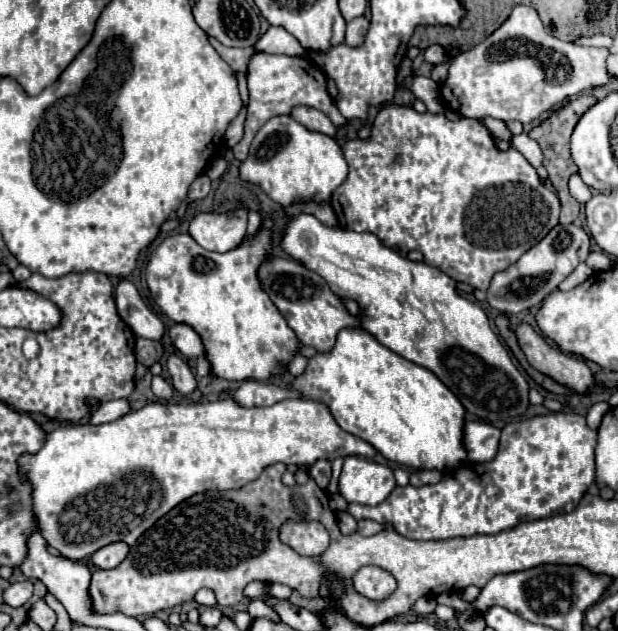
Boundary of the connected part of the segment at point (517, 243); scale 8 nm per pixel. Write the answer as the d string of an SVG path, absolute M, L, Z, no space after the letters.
M383 104L373 122L371 138L347 140L341 148L349 164L349 176L331 198L339 226L351 232L371 232L383 246L399 254L419 248L425 264L473 288L487 290L495 272L519 260L527 248L533 248L559 224L557 194L543 186L521 152L515 148L499 150L491 132L477 118L449 120L445 114L419 114L411 106Z

